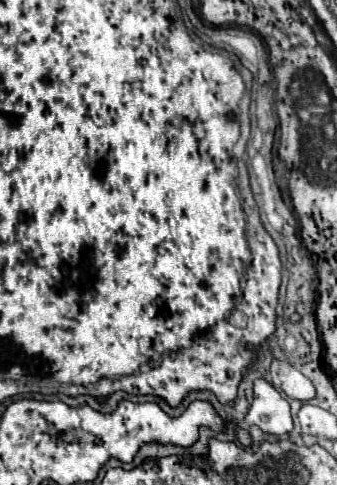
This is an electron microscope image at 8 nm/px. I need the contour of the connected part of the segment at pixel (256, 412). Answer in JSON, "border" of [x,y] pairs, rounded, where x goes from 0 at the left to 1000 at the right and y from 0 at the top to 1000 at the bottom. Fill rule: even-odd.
{"border":[[[754,784],[754,833],[718,866],[694,866],[694,895],[724,920],[748,915],[742,878],[766,878],[789,895],[843,899],[866,887],[866,854],[855,829],[789,784]]]}

